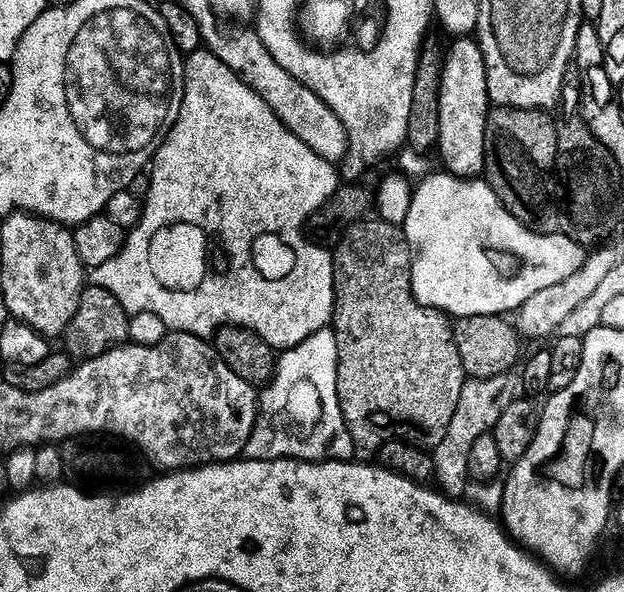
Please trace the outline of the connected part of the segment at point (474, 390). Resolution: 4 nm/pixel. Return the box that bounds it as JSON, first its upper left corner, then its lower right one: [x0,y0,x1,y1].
[433,373,522,500]

